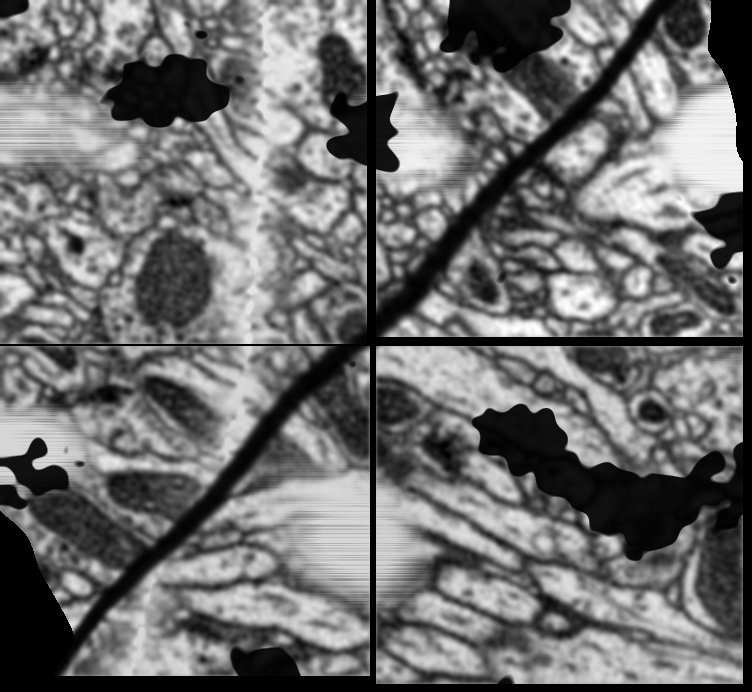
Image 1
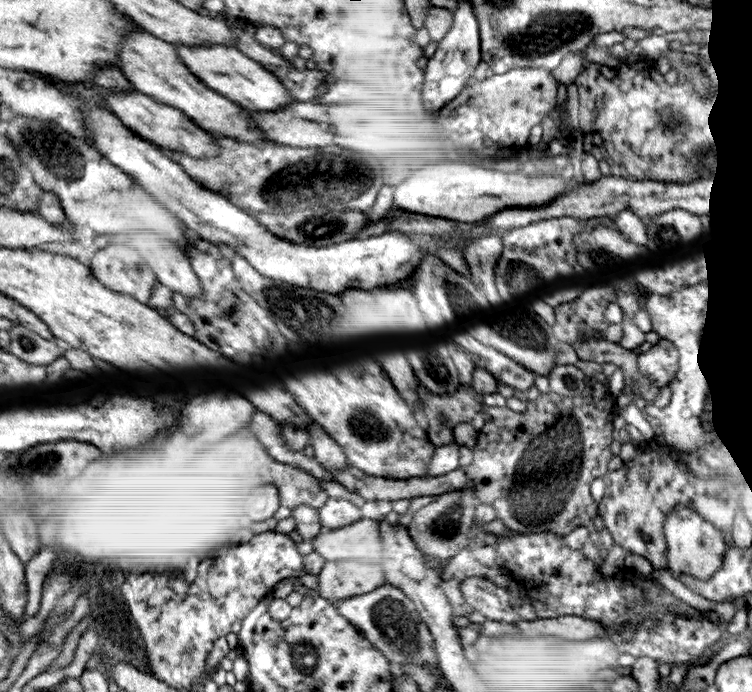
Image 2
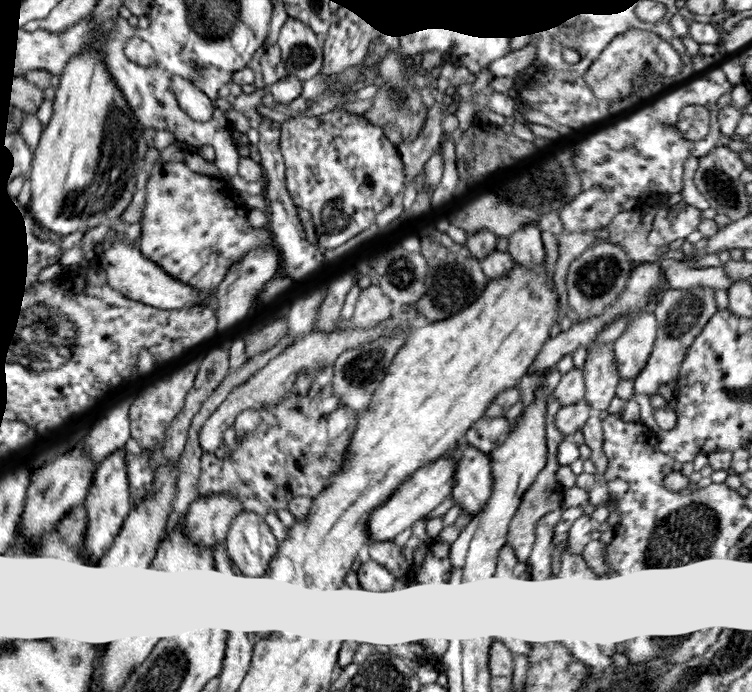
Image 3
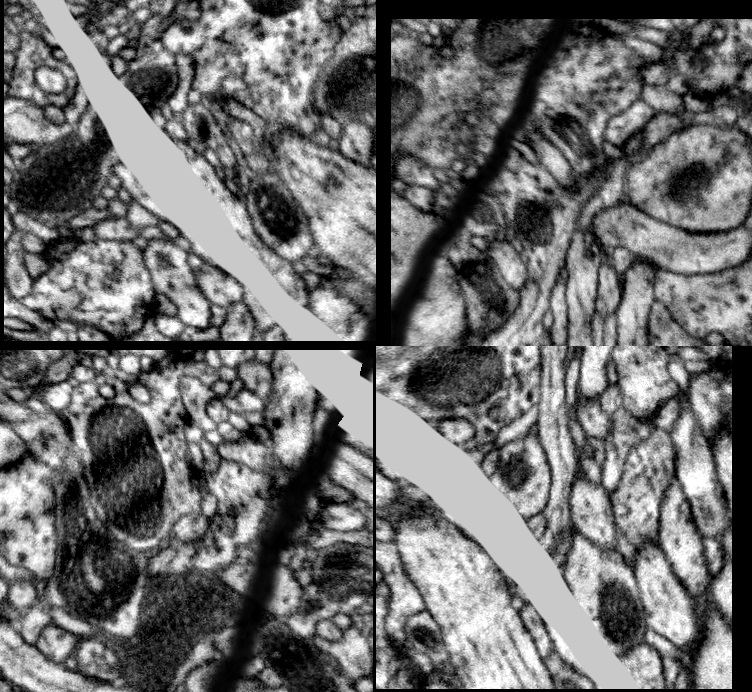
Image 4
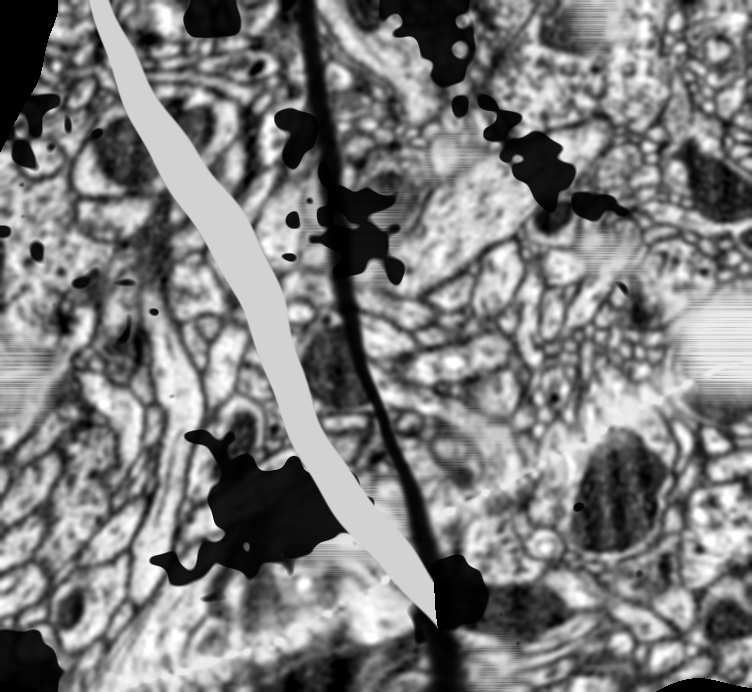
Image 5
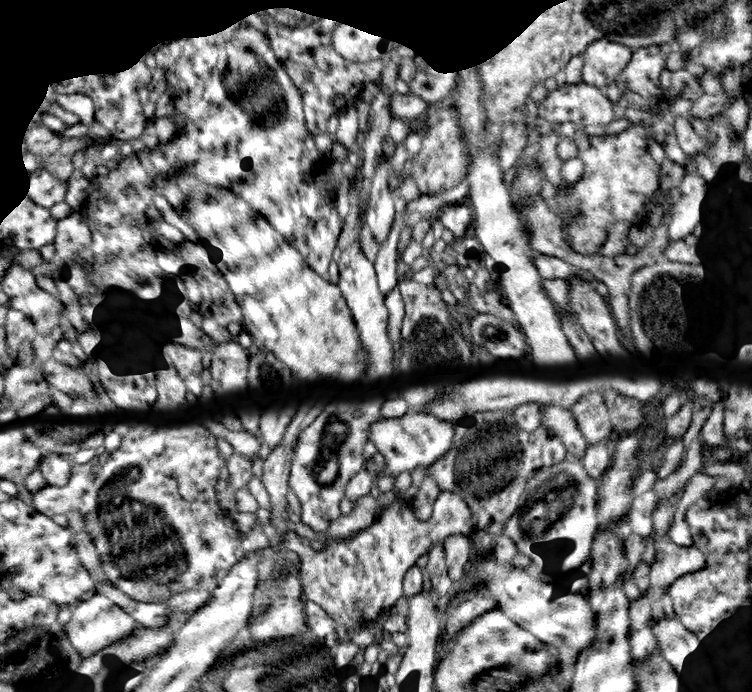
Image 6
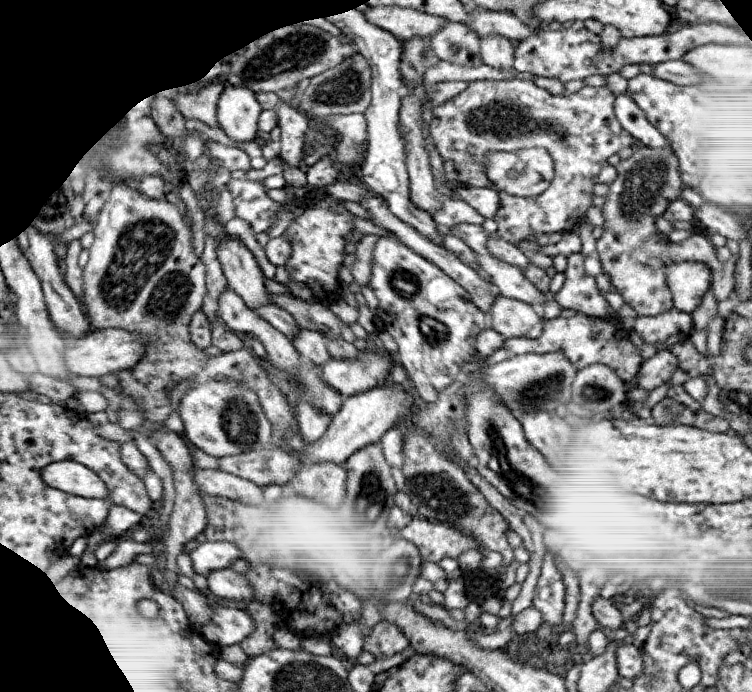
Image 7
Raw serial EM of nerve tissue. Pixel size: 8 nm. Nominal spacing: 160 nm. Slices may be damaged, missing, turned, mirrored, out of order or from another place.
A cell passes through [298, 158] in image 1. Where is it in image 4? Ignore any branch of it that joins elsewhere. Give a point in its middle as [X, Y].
[223, 289]

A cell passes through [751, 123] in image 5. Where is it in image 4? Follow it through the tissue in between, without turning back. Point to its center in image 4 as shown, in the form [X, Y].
[34, 53]

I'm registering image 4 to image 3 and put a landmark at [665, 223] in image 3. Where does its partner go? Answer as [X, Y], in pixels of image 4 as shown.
[215, 128]

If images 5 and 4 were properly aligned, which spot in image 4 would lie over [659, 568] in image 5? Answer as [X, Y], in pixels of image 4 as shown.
[78, 557]

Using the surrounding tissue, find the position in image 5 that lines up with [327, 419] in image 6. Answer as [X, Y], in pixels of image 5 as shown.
[483, 353]

